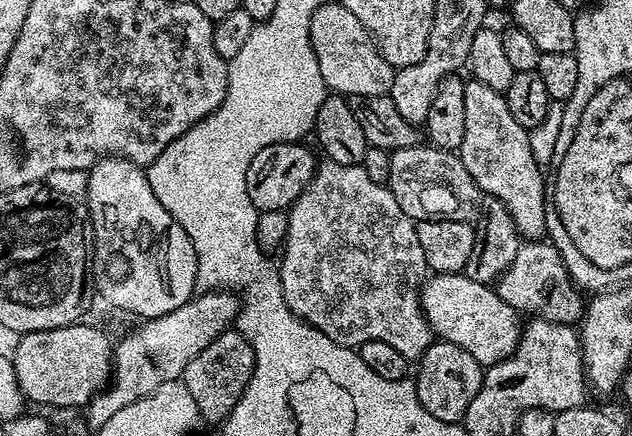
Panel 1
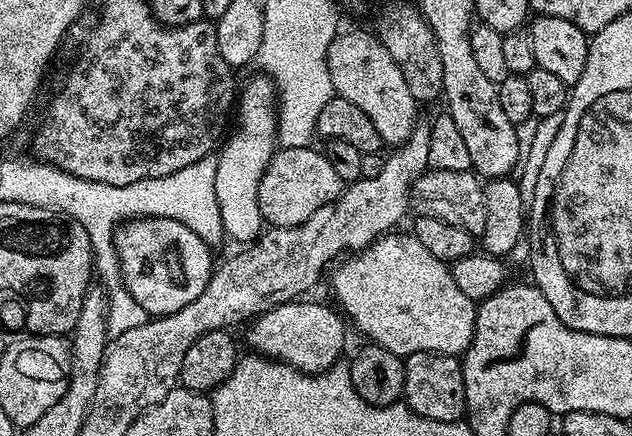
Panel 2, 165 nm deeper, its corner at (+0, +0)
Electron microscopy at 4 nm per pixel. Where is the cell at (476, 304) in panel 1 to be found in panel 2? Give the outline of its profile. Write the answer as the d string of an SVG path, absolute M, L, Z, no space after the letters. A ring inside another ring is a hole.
M385 234L375 239L364 251L340 262L345 264L337 263L331 269L332 292L337 300L335 303L345 317L351 320L352 316L357 330L368 336L364 338L401 358L415 352L441 352L447 356L459 357L470 346L476 329L477 301L462 294L458 282L454 282L449 265L434 258L434 254L430 254L430 250L426 250L426 246L422 246L416 236L396 235Z

